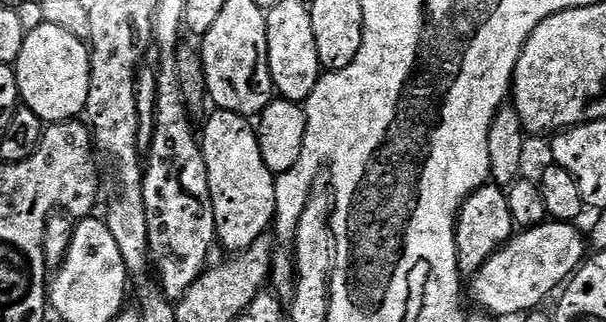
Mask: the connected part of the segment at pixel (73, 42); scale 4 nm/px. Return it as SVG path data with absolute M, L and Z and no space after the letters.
M45 21L39 24L27 30L24 49L20 49L16 64L21 102L46 125L77 120L88 101L90 48L83 40L72 37L72 33L60 29L60 25Z

